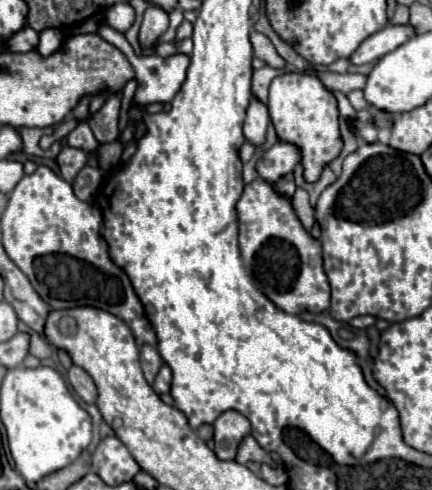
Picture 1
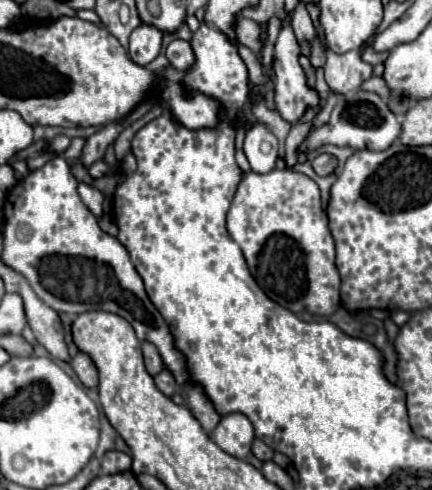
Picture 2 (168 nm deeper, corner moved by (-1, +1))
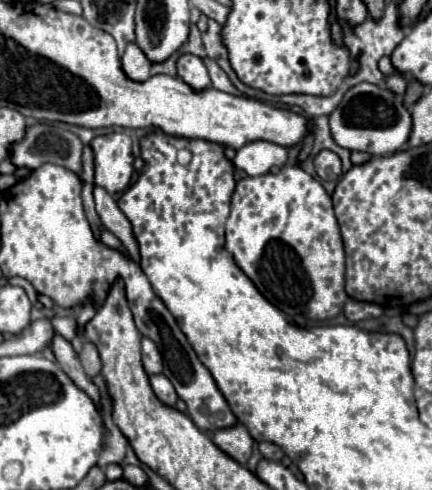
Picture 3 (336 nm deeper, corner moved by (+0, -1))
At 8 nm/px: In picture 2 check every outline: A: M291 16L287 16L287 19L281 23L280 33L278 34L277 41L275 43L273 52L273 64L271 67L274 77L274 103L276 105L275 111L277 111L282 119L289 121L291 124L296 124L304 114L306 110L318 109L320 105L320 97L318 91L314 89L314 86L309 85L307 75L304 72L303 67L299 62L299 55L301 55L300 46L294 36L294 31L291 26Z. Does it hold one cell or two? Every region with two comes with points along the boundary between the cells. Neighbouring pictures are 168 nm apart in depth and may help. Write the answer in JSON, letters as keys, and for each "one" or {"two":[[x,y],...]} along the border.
{"A":"one"}

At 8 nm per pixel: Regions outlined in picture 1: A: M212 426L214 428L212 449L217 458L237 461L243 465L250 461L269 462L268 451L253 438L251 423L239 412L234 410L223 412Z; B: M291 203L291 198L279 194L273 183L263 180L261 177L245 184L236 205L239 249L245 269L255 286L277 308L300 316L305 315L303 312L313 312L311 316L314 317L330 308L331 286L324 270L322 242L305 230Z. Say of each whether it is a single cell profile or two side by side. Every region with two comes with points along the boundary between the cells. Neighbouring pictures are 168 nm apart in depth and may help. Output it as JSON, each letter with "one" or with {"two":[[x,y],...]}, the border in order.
{"A":{"two":[[250,434],[240,442],[236,450],[236,460]]},"B":"one"}

